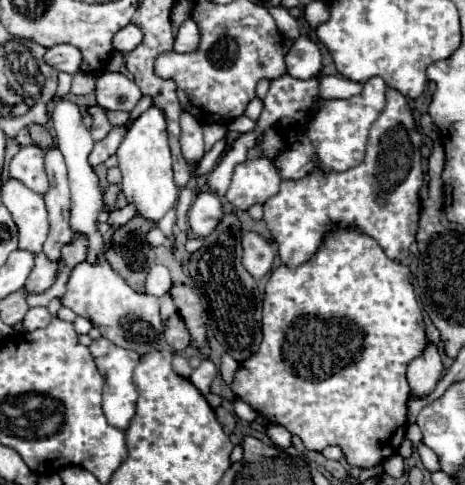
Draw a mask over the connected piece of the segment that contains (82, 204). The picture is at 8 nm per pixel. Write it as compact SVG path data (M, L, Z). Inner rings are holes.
M60 98L54 104L52 110L52 122L56 130L56 144L62 150L68 166L68 180L70 180L70 230L76 236L84 236L88 240L88 252L86 252L86 262L88 264L98 264L100 258L106 254L106 242L98 230L98 214L104 210L104 200L102 200L102 190L100 190L100 180L94 168L88 162L88 154L92 152L94 140L90 136L90 130L82 122L82 110L66 100Z

